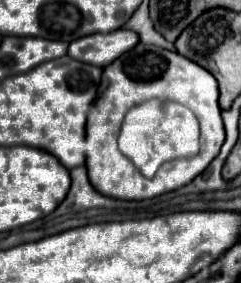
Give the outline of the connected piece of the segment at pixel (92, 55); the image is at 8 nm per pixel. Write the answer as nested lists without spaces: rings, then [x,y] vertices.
[[[118,28],[106,34],[90,34],[74,40],[68,48],[68,56],[94,66],[106,66],[118,56],[126,54],[140,42],[140,36],[132,30]]]

